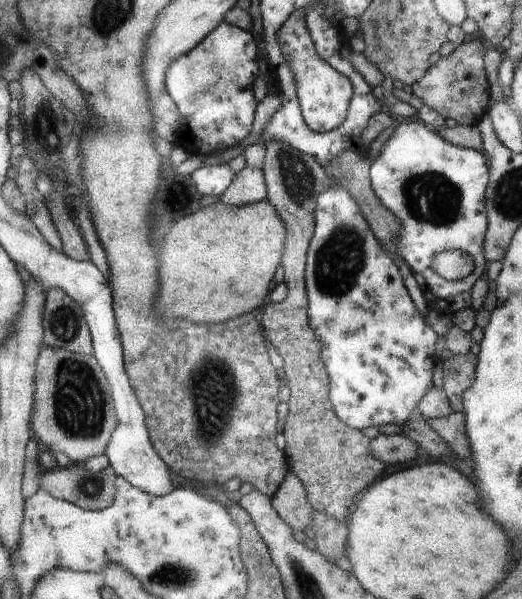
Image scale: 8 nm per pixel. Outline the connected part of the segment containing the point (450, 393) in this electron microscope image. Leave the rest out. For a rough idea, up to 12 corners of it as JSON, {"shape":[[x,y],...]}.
{"shape":[[478,355],[441,364],[443,390],[457,413],[476,378]]}

